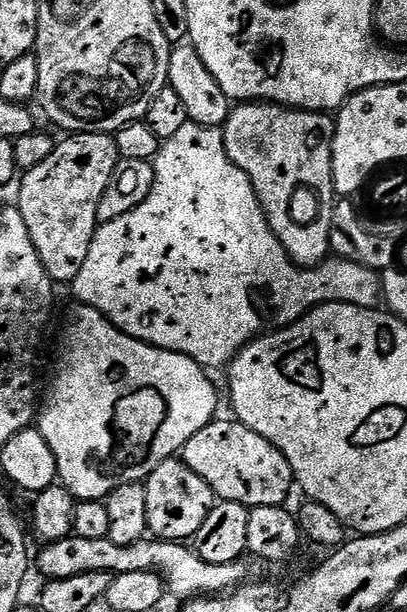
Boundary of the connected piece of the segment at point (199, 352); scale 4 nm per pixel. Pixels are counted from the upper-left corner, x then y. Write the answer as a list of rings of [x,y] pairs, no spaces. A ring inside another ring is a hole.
[[[189,122],[174,133],[174,137],[163,140],[160,152],[156,154],[152,163],[154,169],[154,189],[142,205],[130,209],[130,213],[122,213],[122,217],[114,217],[114,221],[101,223],[94,233],[94,241],[90,241],[90,253],[86,253],[86,262],[78,277],[70,285],[70,291],[80,298],[79,302],[85,307],[97,307],[119,331],[125,331],[130,337],[141,339],[152,347],[161,347],[167,351],[177,351],[189,355],[194,362],[205,369],[212,367],[227,368],[237,351],[245,343],[252,342],[253,338],[269,329],[289,327],[297,323],[302,316],[307,315],[314,307],[321,303],[349,303],[359,307],[376,307],[382,299],[382,279],[377,272],[368,267],[358,265],[354,261],[346,261],[339,257],[329,258],[327,261],[314,267],[301,267],[292,262],[286,249],[278,241],[278,237],[268,228],[268,216],[260,207],[260,199],[254,193],[254,185],[234,161],[224,152],[224,132],[219,127],[207,127]]]

